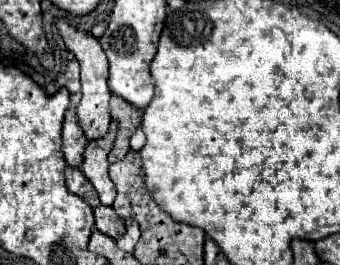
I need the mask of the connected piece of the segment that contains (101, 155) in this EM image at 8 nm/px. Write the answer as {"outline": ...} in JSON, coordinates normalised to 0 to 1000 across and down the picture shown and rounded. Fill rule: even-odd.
{"outline":[[[326,457],[321,494],[297,525],[262,532],[250,585],[244,585],[244,615],[232,630],[250,653],[250,668],[274,691],[274,706],[297,751],[297,774],[326,774],[338,751],[338,698],[315,660],[315,630],[321,630],[315,585],[332,555],[338,502],[344,502],[344,464]]]}

